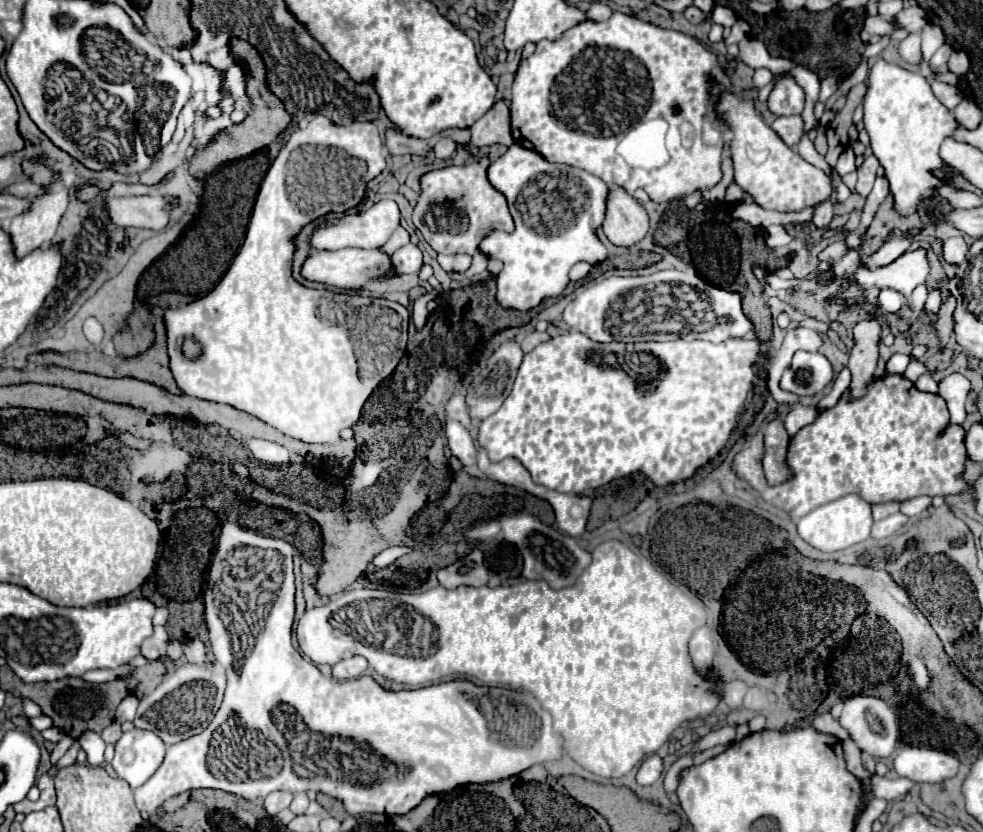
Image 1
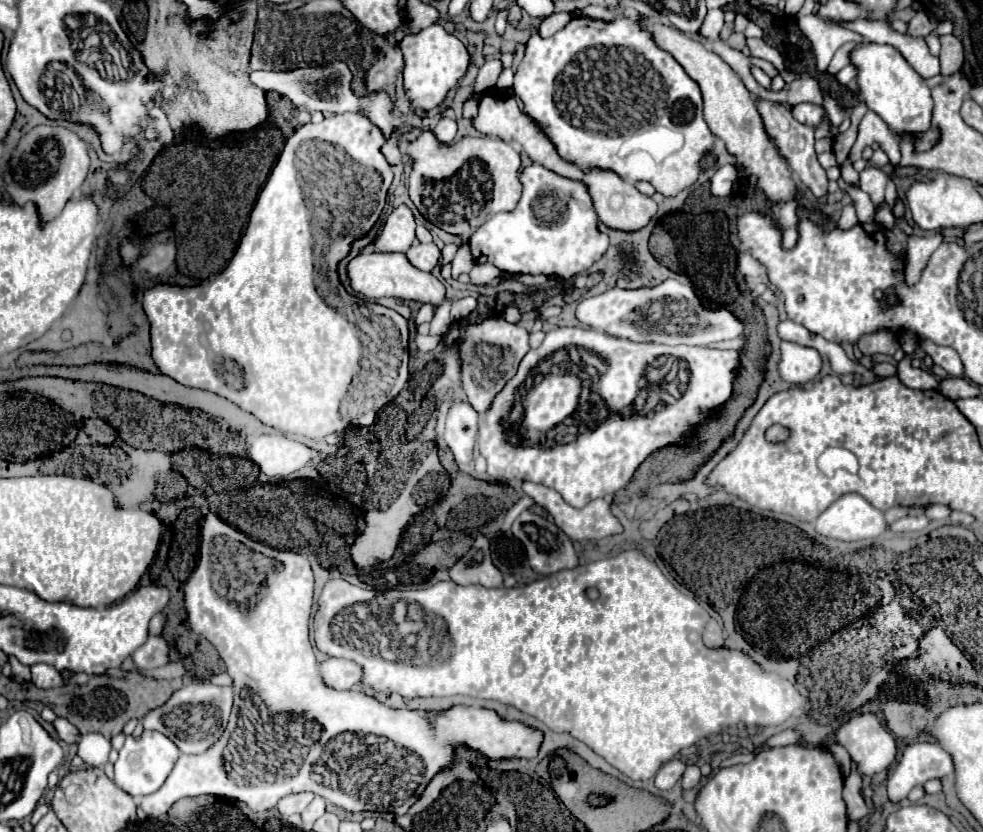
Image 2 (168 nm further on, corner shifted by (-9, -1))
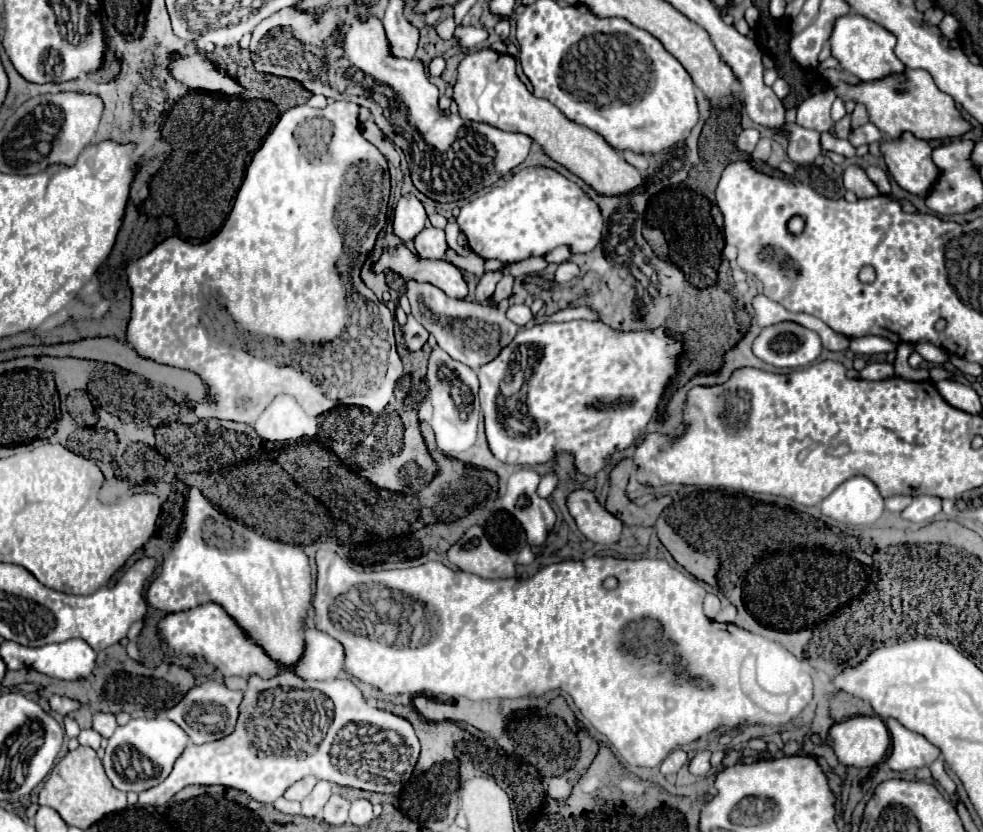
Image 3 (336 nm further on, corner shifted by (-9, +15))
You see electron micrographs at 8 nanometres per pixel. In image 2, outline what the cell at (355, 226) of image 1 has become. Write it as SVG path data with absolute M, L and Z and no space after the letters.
M401 204L387 216L383 224L383 232L373 240L369 250L407 252L413 240L415 240L415 218L413 218L411 208Z

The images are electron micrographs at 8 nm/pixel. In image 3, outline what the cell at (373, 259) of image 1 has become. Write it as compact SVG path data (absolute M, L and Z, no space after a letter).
M407 246L395 248L395 254L383 252L379 262L373 266L375 272L387 272L393 270L401 274L403 278L413 278L421 282L429 282L437 288L441 288L449 298L467 298L469 286L463 280L463 274L457 266L445 262L445 260L425 260L413 256Z

